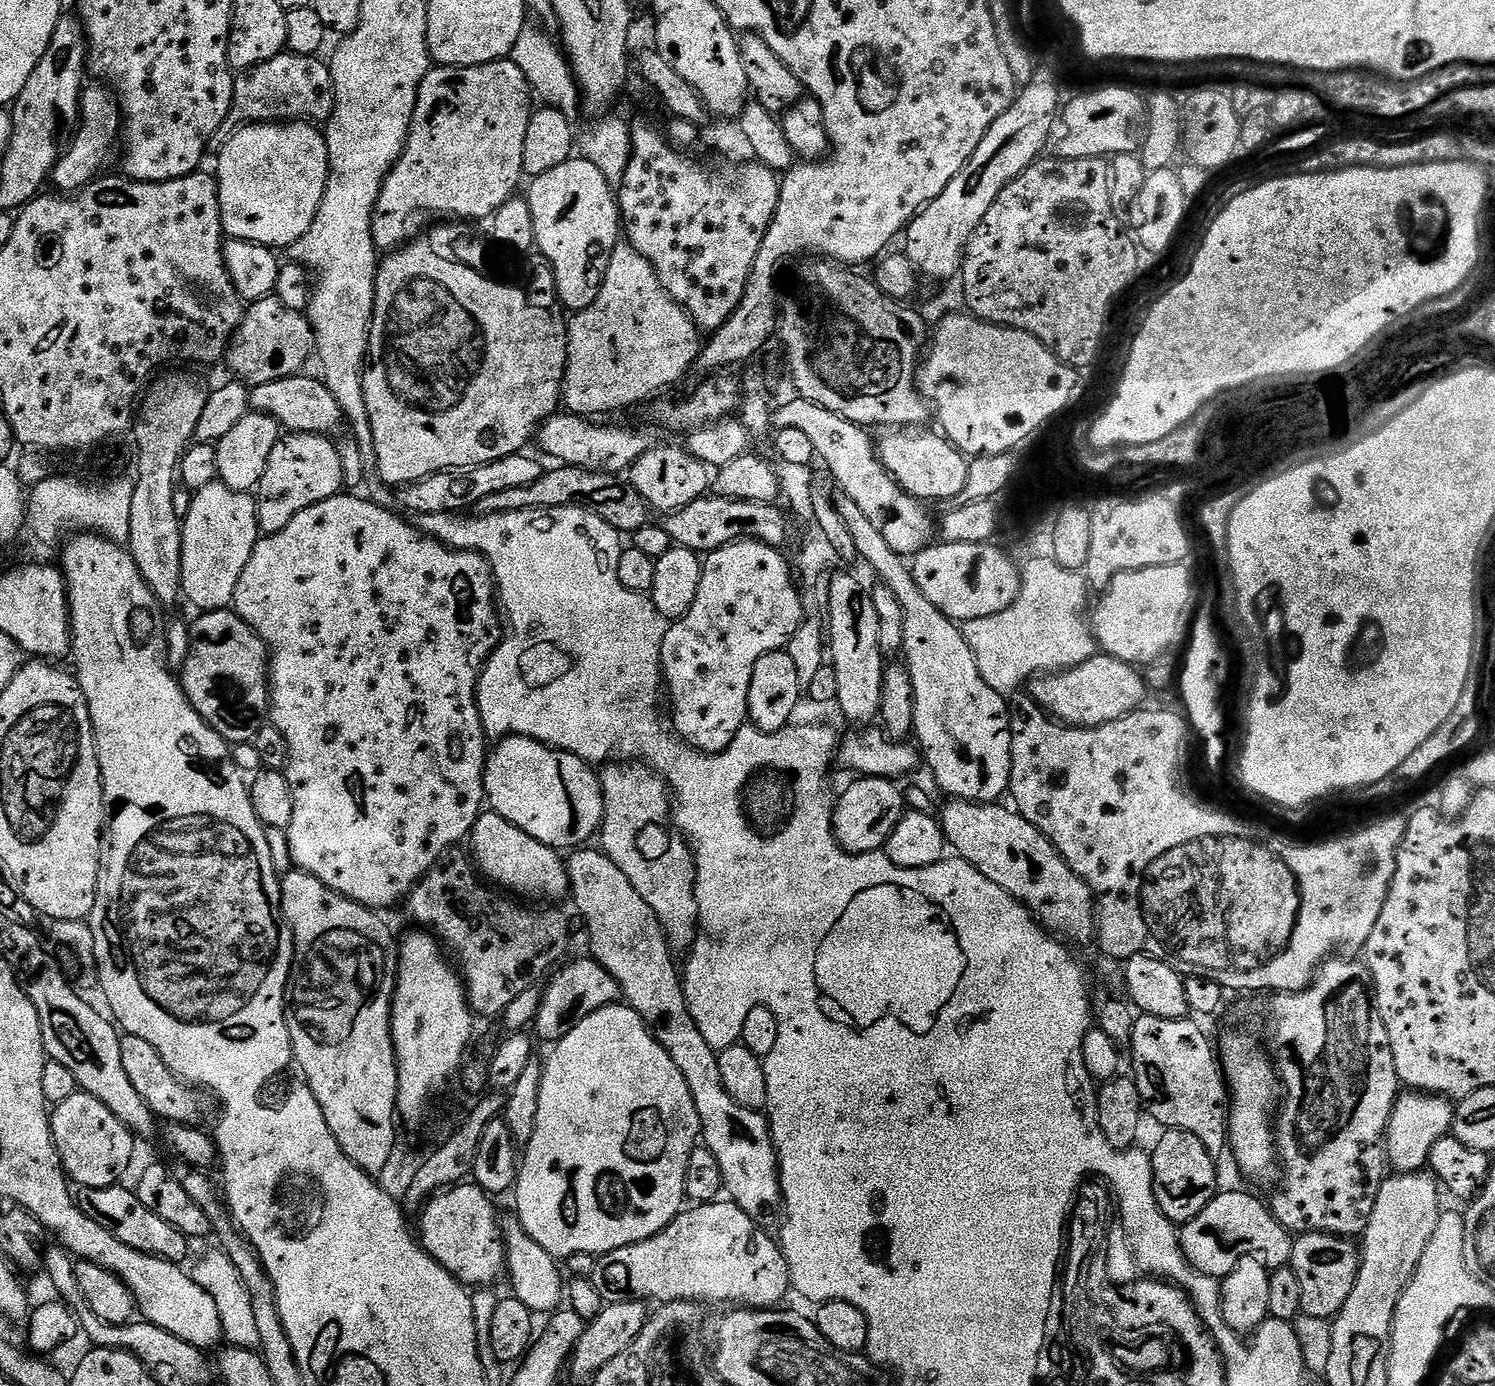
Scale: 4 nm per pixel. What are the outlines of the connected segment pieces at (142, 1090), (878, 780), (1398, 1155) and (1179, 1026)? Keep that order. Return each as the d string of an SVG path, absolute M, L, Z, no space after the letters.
M124 1034L121 1035L120 1045L122 1046L122 1067L130 1077L134 1090L138 1090L138 1094L142 1094L142 1102L146 1102L146 1106L150 1106L150 1110L157 1118L169 1124L196 1126L201 1123L200 1115L204 1112L204 1100L200 1096L203 1095L193 1085L176 1076L170 1070L170 1066L166 1066L166 1062L162 1062L158 1050L154 1050L154 1046L150 1046L150 1042Z
M865 776L853 779L853 781L853 784L844 793L839 793L832 825L836 841L844 847L844 851L851 852L854 856L861 856L867 852L878 852L883 849L894 830L894 826L898 826L898 822L904 816L906 805L901 786L896 785L899 783L893 782L891 779L882 776Z
M1415 1090L1397 1096L1396 1105L1390 1114L1386 1137L1386 1160L1397 1173L1418 1172L1427 1165L1428 1155L1442 1137L1449 1135L1454 1108L1445 1097L1434 1096Z
M1137 1015L1132 1021L1132 1069L1131 1075L1138 1086L1143 1107L1165 1129L1177 1128L1194 1134L1202 1146L1214 1158L1225 1155L1228 1142L1228 1117L1226 1115L1226 1081L1217 1049L1208 1041L1208 1036L1195 1024L1192 1018L1171 1020L1157 1016Z

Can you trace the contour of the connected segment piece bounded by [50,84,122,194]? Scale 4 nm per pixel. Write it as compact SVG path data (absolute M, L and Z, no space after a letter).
M100 84L89 85L82 93L80 99L80 121L78 131L75 133L76 141L72 149L65 151L56 168L51 174L50 180L57 184L59 191L64 194L75 194L82 188L87 188L93 180L97 179L105 171L104 155L112 148L112 143L117 143L122 128L122 113L119 109L119 101L111 89Z

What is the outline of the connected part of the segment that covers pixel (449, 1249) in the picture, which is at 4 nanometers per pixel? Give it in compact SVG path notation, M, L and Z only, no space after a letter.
M461 1182L436 1193L423 1205L418 1236L422 1247L465 1286L492 1284L505 1271L504 1235L500 1233L500 1216L492 1205L493 1197L474 1182Z

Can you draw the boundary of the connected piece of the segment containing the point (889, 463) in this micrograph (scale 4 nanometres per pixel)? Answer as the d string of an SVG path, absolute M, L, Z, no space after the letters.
M890 430L883 433L881 440L878 440L880 460L883 462L884 468L899 482L901 488L916 499L925 502L933 502L932 500L953 501L962 493L964 486L966 486L969 461L943 435L936 432L928 434L924 431L926 430Z

